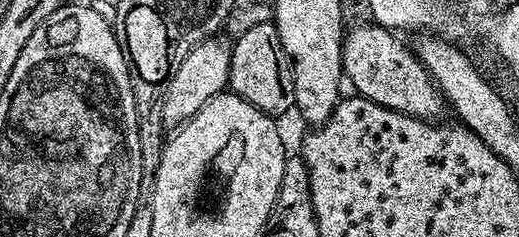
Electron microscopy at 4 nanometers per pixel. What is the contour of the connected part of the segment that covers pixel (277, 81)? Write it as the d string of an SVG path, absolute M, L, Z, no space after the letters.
M271 21L253 23L237 40L231 43L231 65L229 66L228 90L238 95L243 101L255 105L264 115L280 117L284 111L292 112L295 101L295 81L293 66L289 63L279 41L277 27Z

